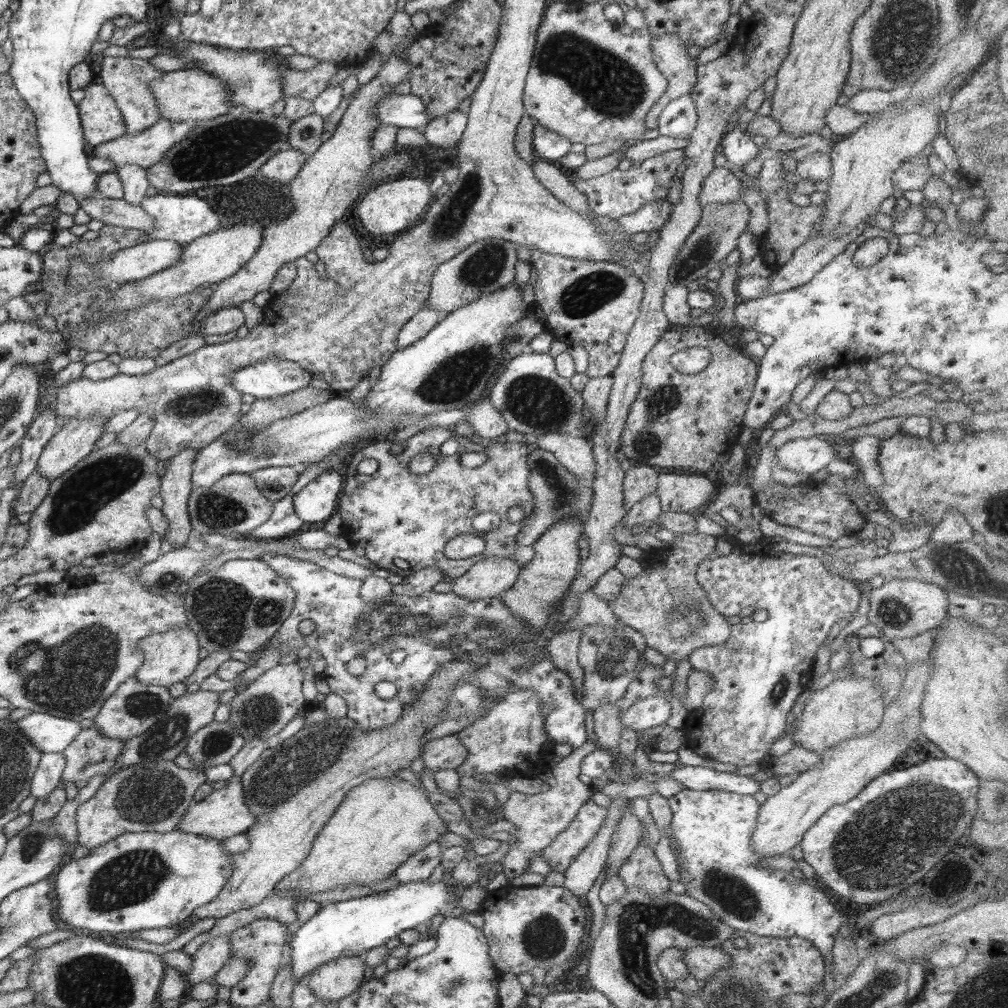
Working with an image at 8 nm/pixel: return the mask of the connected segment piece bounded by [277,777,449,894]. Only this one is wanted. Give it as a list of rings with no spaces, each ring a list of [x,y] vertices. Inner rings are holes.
[[[374,778],[368,779],[350,790],[328,824],[320,830],[312,843],[308,856],[302,864],[285,876],[277,884],[278,890],[301,890],[310,894],[318,894],[334,890],[337,886],[354,884],[372,884],[386,880],[393,872],[406,862],[409,857],[430,844],[438,842],[438,838],[448,833],[447,824],[440,819],[424,793],[424,787],[401,788],[400,779]]]

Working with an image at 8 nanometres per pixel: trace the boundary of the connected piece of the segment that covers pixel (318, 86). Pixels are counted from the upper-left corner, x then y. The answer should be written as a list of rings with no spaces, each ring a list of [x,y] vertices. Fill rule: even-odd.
[[[318,63],[305,71],[285,67],[281,72],[281,85],[286,97],[298,97],[312,101],[329,86],[330,79],[337,74],[339,63]]]

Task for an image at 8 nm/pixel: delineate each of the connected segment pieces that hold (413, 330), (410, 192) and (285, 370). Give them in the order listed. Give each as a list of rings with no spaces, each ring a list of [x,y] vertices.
[[[425,306],[419,310],[402,328],[396,342],[396,349],[408,348],[409,345],[416,343],[420,339],[424,339],[426,334],[432,331],[432,328],[440,322],[446,314]]]
[[[394,178],[374,186],[366,197],[358,203],[356,215],[368,232],[382,235],[398,235],[404,230],[416,227],[427,212],[428,204],[434,194],[427,179],[422,178]]]
[[[269,358],[237,370],[231,376],[231,381],[240,394],[268,400],[306,388],[312,376],[311,372],[295,362]]]

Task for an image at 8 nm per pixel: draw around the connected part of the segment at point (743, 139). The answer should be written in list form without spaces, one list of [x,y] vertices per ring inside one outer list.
[[[738,127],[723,135],[720,145],[727,158],[727,164],[740,167],[750,162],[759,151],[759,146],[754,143],[752,135]]]

